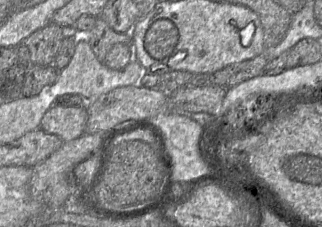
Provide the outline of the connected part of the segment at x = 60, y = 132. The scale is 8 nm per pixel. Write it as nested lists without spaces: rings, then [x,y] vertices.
[[[54,104],[43,115],[40,128],[67,142],[85,134],[87,119],[88,112],[84,107]]]

